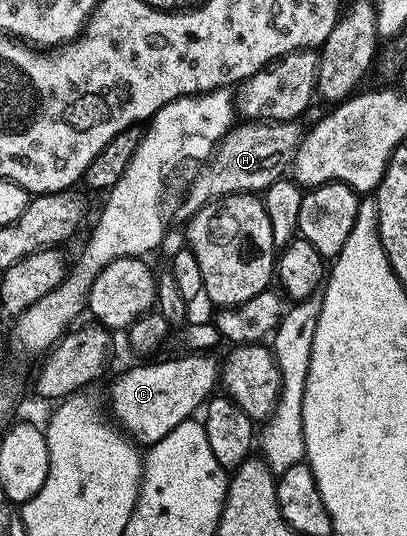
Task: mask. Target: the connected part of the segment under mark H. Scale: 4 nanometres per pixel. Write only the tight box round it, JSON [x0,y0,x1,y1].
[183,121,305,220]

